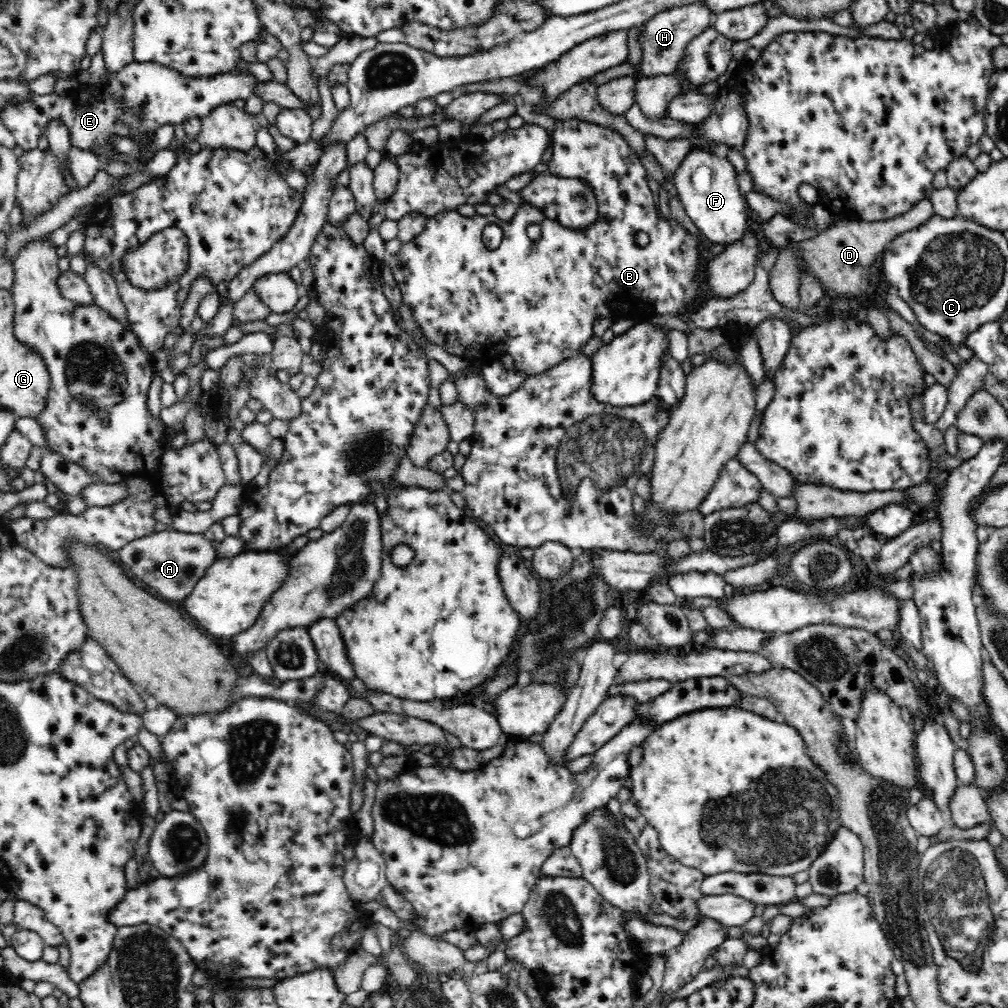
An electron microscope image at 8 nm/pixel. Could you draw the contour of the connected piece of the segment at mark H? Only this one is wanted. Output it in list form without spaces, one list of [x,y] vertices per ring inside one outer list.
[[[698,3],[671,8],[670,10],[655,14],[645,22],[644,30],[640,34],[642,42],[642,60],[638,63],[637,74],[643,77],[654,77],[678,73],[685,53],[685,47],[704,30],[710,27],[713,17],[706,8]]]

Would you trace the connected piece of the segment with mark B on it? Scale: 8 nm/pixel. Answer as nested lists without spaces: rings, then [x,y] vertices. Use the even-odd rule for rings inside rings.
[[[567,119],[555,122],[555,128],[552,132],[552,148],[553,155],[548,162],[548,173],[558,175],[558,177],[568,177],[574,179],[582,179],[593,188],[599,204],[599,215],[596,223],[591,224],[584,230],[570,230],[569,228],[558,226],[556,221],[548,220],[544,217],[542,211],[534,208],[531,204],[524,202],[521,204],[513,218],[509,221],[503,221],[491,215],[477,215],[471,217],[460,215],[457,211],[435,214],[432,218],[426,221],[424,230],[407,243],[402,243],[400,250],[393,255],[386,253],[384,260],[392,268],[395,282],[401,290],[403,302],[409,306],[415,318],[416,324],[422,330],[425,338],[433,344],[442,346],[450,355],[456,356],[473,364],[480,366],[486,364],[494,357],[490,356],[492,350],[496,350],[496,346],[502,348],[505,357],[510,357],[515,368],[527,372],[527,376],[540,374],[544,370],[552,366],[556,366],[563,360],[575,357],[578,355],[578,348],[582,348],[590,336],[593,334],[593,324],[597,318],[611,319],[630,319],[637,318],[638,320],[648,320],[654,315],[670,314],[678,317],[682,314],[684,308],[688,307],[694,297],[698,294],[700,288],[700,262],[705,251],[699,241],[692,236],[684,227],[672,218],[663,218],[655,206],[654,194],[648,188],[647,171],[642,166],[640,156],[636,151],[632,150],[630,144],[616,131],[604,127],[596,123],[574,119]],[[487,224],[496,224],[502,228],[502,240],[499,247],[489,249],[482,241],[482,229],[486,228]],[[536,224],[540,226],[541,235],[537,240],[532,240],[528,237],[528,226]],[[638,232],[646,232],[649,236],[649,243],[645,246],[638,245],[636,234]]]

